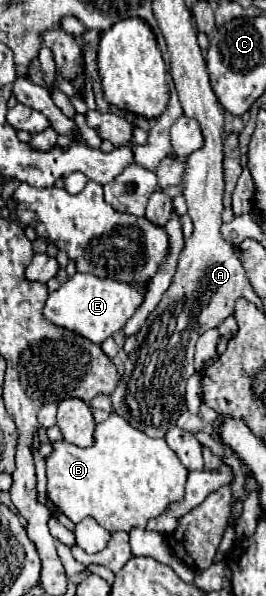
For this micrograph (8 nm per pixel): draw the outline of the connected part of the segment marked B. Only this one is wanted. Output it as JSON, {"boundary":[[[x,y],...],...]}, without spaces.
{"boundary":[[[117,413],[95,427],[95,443],[81,449],[65,439],[53,441],[53,451],[47,461],[47,495],[73,523],[81,523],[85,517],[93,517],[109,533],[131,531],[133,527],[147,527],[147,521],[159,517],[169,503],[183,499],[187,469],[181,465],[179,457],[167,447],[165,439],[151,439],[143,431],[131,427]]]}

